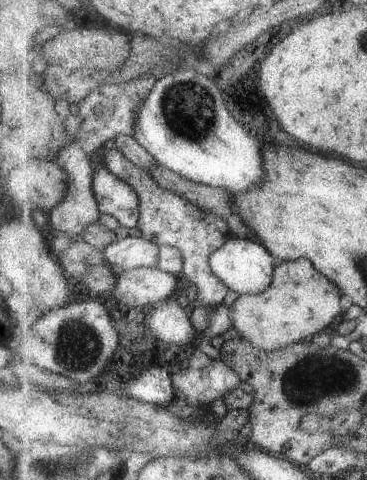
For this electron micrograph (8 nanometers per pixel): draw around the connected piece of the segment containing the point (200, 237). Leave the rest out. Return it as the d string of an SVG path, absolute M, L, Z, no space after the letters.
M117 147L105 152L105 166L137 191L141 206L138 228L142 236L161 246L174 246L182 251L185 260L182 278L194 283L197 288L197 298L191 306L216 306L224 302L229 288L214 274L210 260L214 252L234 238L230 223L223 216L199 207L178 193L163 189L148 172L126 158Z

